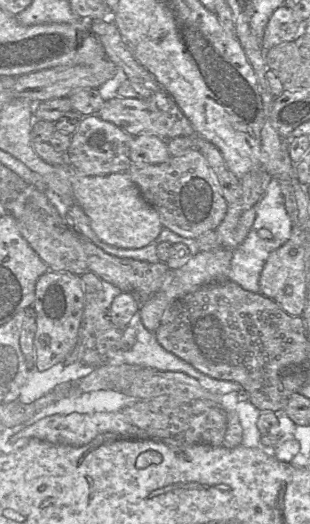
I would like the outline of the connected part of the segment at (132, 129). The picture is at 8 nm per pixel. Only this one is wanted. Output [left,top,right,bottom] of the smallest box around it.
[96,90,196,141]

